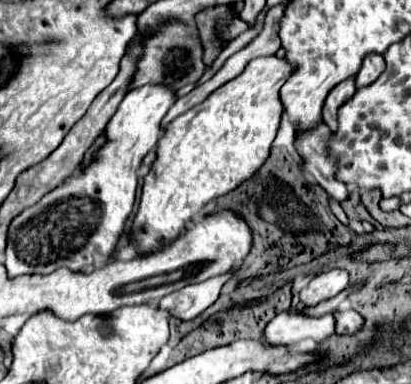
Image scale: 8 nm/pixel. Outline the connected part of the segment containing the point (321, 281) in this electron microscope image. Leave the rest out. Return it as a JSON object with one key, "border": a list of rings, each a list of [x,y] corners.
{"border":[[[343,268],[321,272],[301,290],[301,302],[303,306],[315,306],[321,300],[339,294],[347,284],[349,284],[349,272]]]}

